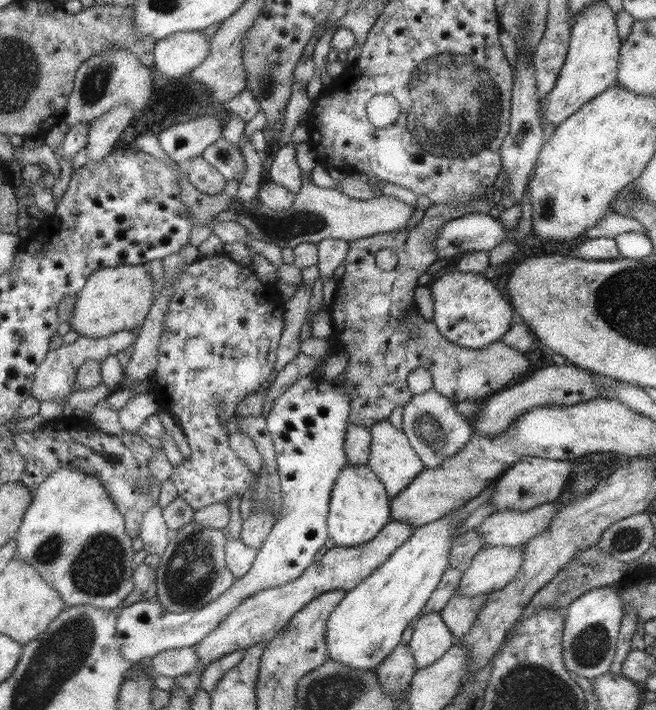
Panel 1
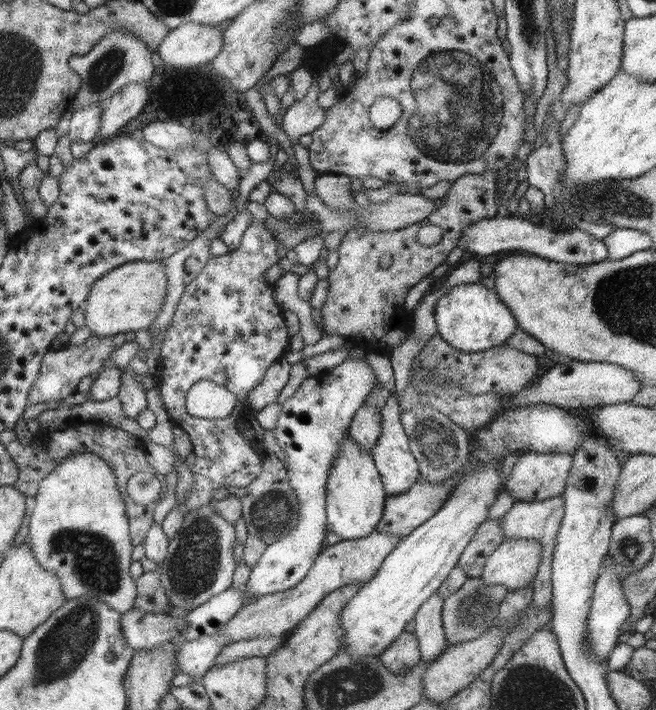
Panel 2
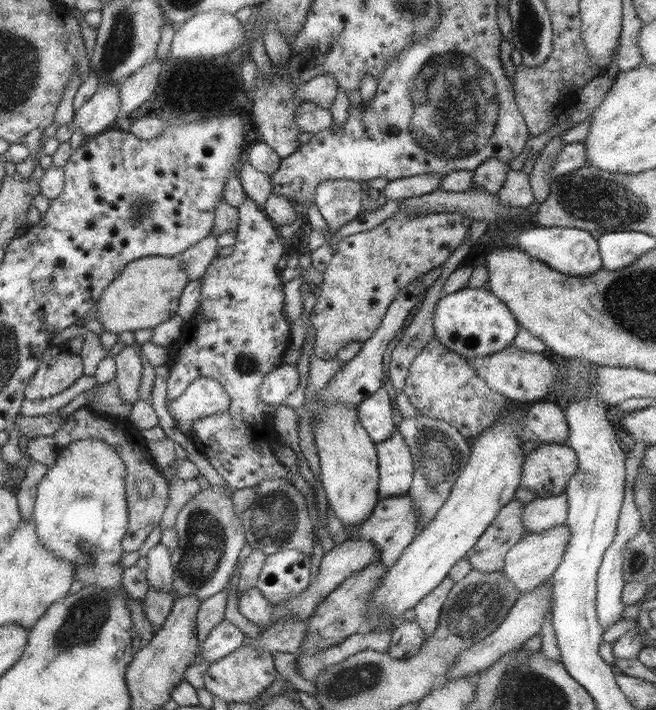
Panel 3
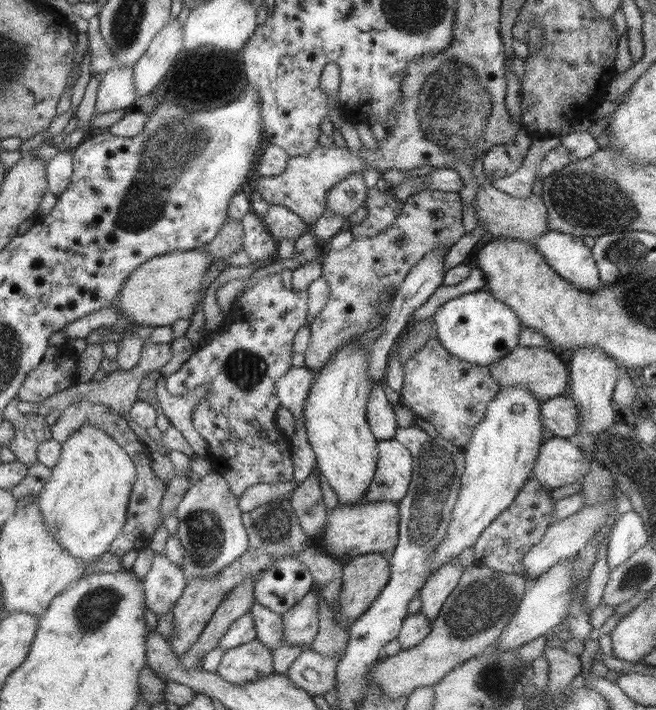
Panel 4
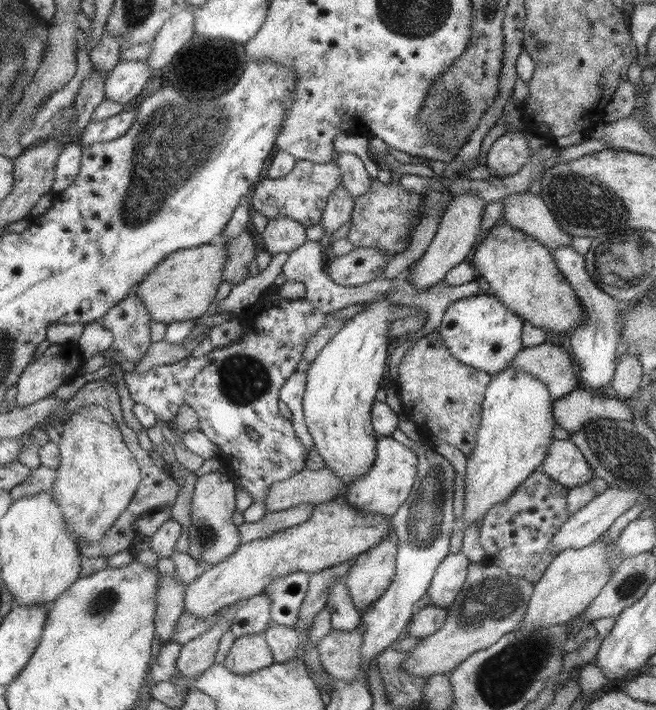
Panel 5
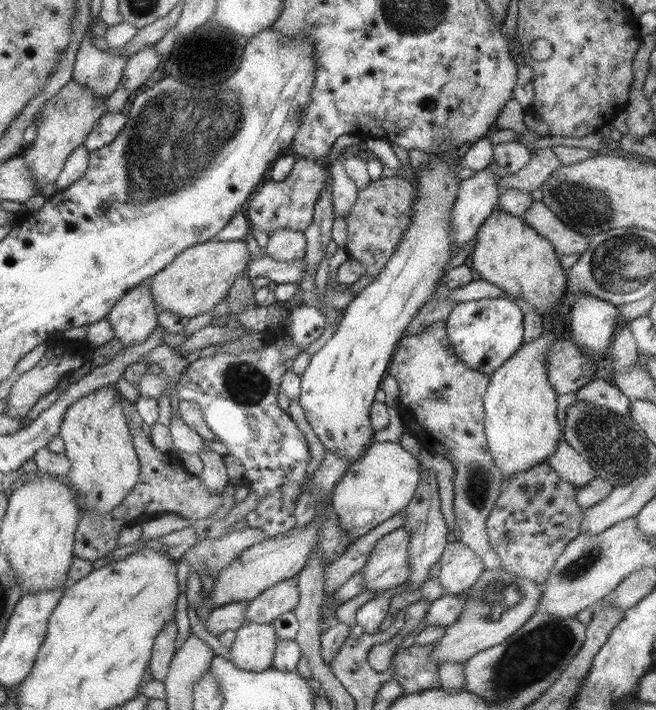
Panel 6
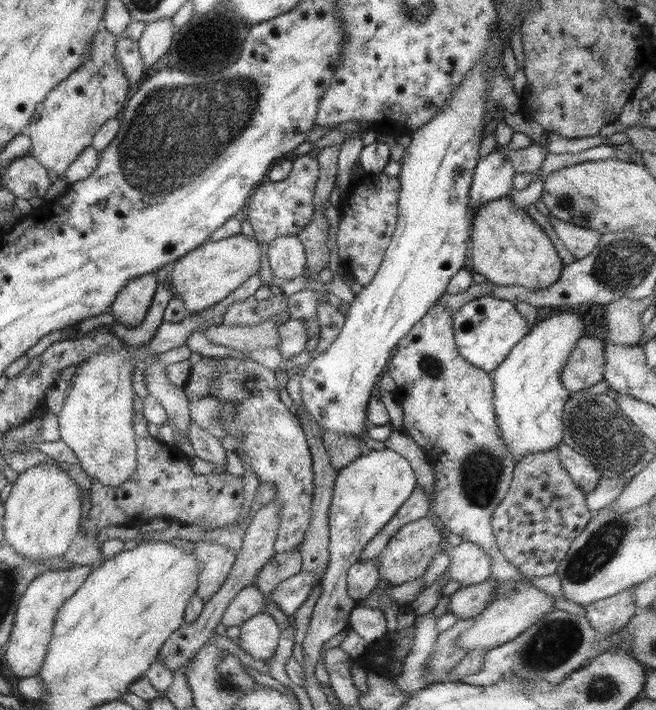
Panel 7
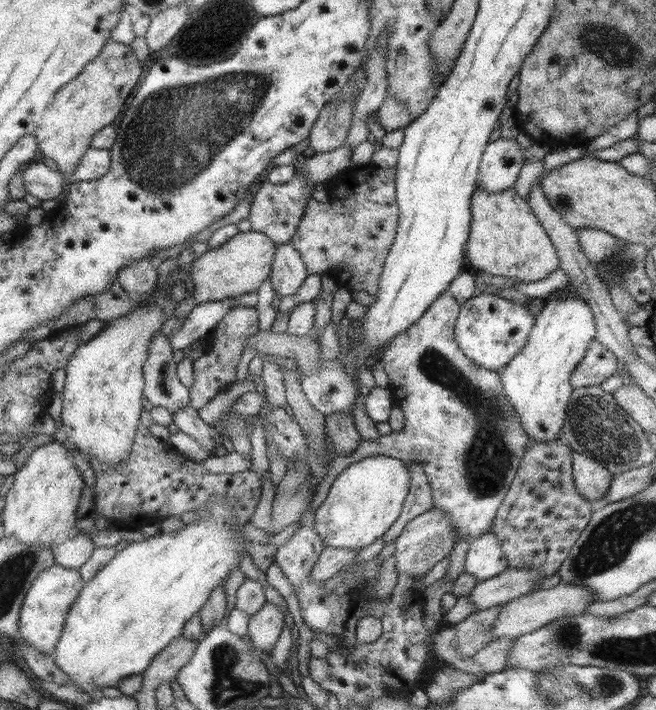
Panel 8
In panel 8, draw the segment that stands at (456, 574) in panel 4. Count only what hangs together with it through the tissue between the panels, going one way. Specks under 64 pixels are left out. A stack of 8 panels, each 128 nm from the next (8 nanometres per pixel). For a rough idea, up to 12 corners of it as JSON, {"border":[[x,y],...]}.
{"border":[[489,531],[470,540],[464,572],[484,581],[507,566]]}

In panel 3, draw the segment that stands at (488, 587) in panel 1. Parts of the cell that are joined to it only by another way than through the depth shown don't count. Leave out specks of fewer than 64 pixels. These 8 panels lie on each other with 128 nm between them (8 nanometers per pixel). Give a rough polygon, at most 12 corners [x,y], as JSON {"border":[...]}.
{"border":[[567,524],[527,533],[509,547],[501,574],[531,592],[557,569]]}

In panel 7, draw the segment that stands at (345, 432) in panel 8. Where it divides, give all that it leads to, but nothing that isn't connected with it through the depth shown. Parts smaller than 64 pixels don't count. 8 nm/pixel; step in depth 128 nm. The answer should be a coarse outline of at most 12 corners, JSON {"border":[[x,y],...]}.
{"border":[[325,430],[321,438],[335,471],[362,453],[360,438]]}

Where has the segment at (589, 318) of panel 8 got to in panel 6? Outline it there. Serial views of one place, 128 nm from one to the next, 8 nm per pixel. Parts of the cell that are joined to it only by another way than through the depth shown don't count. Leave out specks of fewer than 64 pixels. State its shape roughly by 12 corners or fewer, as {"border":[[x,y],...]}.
{"border":[[556,334],[490,374],[483,434],[505,481],[562,438],[545,372]]}

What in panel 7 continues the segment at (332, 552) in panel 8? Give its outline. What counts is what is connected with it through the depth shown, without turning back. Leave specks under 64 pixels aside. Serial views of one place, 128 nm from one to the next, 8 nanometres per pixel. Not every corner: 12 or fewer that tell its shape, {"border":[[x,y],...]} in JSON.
{"border":[[299,571],[267,598],[289,618],[307,600],[313,574]]}

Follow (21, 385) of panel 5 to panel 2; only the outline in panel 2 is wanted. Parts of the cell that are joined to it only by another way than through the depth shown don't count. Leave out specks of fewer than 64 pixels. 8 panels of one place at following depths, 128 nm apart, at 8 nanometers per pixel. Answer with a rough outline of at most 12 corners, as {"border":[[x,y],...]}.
{"border":[[124,333],[45,352],[26,401],[61,401],[95,373]]}

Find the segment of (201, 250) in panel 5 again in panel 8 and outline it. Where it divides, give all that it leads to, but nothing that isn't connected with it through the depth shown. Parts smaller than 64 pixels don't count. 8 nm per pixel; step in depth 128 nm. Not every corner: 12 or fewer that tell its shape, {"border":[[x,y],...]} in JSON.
{"border":[[239,231],[189,266],[196,304],[257,290],[275,249]]}

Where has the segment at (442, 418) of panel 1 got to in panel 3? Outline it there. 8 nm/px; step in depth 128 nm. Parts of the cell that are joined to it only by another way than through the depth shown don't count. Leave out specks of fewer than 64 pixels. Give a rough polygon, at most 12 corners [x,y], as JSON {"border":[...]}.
{"border":[[443,420],[397,421],[412,456],[406,493],[419,533],[469,458],[469,439]]}

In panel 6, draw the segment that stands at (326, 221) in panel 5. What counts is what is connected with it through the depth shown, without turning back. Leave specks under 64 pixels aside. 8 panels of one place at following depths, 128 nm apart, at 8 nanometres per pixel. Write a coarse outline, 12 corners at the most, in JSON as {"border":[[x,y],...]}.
{"border":[[341,159],[328,168],[332,214],[345,218],[358,189]]}

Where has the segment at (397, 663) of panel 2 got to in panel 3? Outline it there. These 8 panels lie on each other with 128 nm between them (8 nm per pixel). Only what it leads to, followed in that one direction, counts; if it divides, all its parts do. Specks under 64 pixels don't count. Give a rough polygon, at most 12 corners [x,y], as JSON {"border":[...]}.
{"border":[[414,621],[391,630],[386,654],[394,660],[415,656],[425,642]]}

